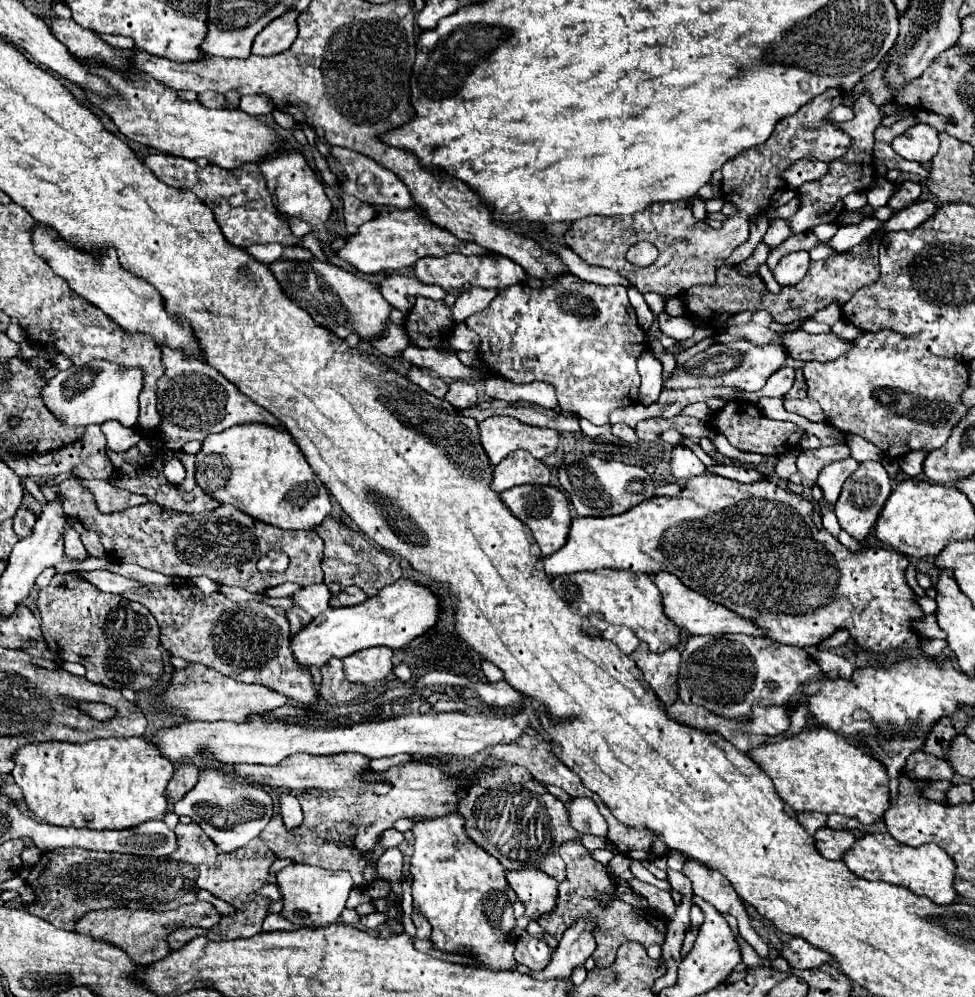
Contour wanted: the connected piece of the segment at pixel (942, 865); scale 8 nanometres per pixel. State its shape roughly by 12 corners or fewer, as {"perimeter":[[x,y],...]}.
{"perimeter":[[865,834],[845,852],[865,880],[905,886],[935,904],[955,900],[955,864],[917,848]]}

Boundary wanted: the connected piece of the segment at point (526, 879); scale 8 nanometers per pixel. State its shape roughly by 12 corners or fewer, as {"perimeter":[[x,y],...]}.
{"perimeter":[[537,868],[507,872],[525,904],[511,930],[517,942],[527,922],[555,910],[557,882]]}

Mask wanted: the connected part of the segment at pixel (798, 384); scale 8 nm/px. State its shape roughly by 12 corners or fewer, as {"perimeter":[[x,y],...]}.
{"perimeter":[[802,368],[795,370],[795,382],[785,395],[789,399],[807,397]]}

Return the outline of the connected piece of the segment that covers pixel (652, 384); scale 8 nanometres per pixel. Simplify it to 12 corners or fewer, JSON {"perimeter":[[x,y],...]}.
{"perimeter":[[651,346],[639,356],[639,400],[653,404],[663,390],[663,366]]}

